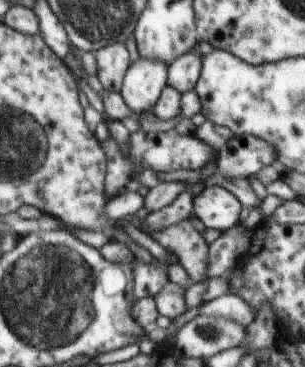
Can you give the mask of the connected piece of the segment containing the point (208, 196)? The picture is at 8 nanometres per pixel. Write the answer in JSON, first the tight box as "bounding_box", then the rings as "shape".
{"bounding_box":[192,186,243,231],"shape":[[[220,186],[204,188],[194,198],[192,214],[199,218],[206,228],[223,231],[239,224],[239,214],[243,210],[239,199]]]}

